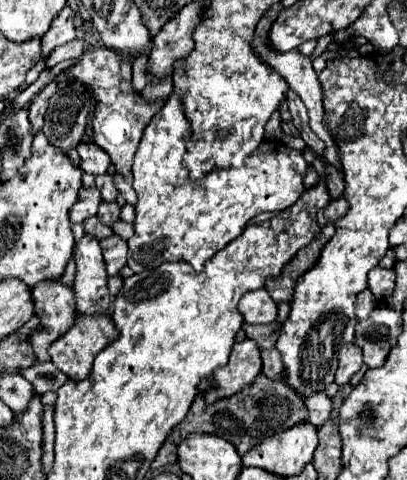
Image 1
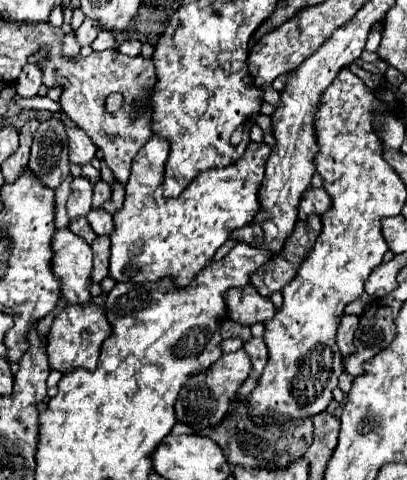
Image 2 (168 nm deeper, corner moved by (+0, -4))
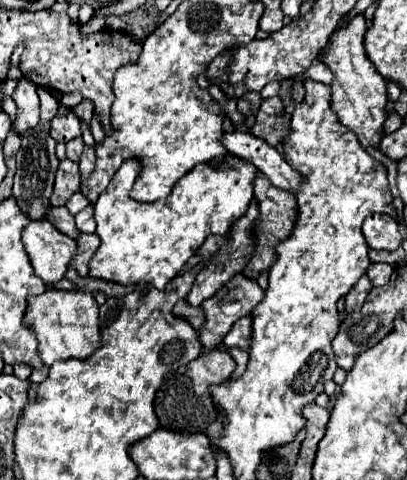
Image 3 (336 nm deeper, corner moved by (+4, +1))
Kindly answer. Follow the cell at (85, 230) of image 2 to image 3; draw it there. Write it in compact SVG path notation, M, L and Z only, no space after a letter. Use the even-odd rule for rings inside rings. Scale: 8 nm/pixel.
M53 207L51 215L49 215L47 219L49 219L61 233L77 239L79 229L77 229L77 225L75 225L75 221L73 221L73 215L69 213L67 207Z

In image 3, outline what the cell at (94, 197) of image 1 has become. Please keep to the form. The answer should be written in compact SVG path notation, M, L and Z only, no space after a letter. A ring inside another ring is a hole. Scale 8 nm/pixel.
M63 159L59 163L59 169L57 169L57 177L55 177L55 189L53 189L53 195L51 195L51 205L65 205L69 201L69 197L73 193L77 193L81 187L81 177L79 177L79 167L69 161L69 159Z

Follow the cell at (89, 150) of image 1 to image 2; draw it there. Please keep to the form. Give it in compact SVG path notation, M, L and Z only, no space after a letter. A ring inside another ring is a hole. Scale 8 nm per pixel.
M69 128L67 130L67 144L69 144L69 160L75 164L87 164L95 158L95 144L93 140L89 140L89 136L85 136L85 132L81 132L81 128Z

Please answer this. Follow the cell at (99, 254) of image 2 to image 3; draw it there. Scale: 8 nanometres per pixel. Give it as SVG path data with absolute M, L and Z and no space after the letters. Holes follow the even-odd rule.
M81 233L79 235L79 239L77 239L77 259L73 259L73 267L77 269L79 275L83 275L83 277L89 275L89 261L93 259L93 253L97 251L99 243L101 241L95 233L91 233L91 235Z

